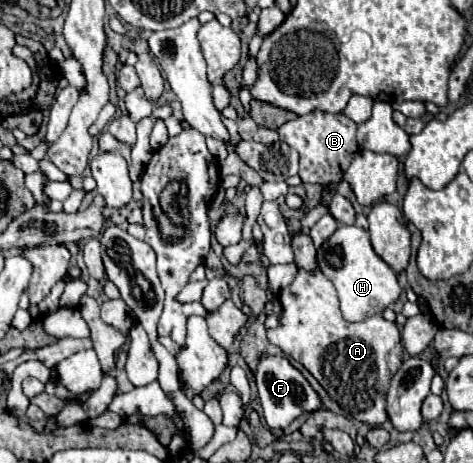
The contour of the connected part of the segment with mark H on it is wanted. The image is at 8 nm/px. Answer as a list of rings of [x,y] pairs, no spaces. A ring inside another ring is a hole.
[[[341,225],[317,251],[317,263],[321,273],[335,285],[341,313],[347,321],[363,321],[383,313],[383,309],[399,299],[397,273],[373,251],[369,233],[357,225]]]

